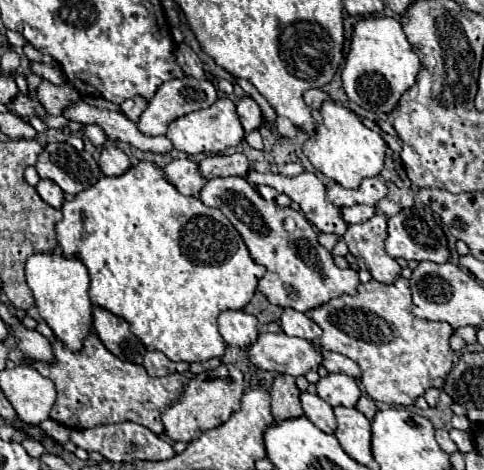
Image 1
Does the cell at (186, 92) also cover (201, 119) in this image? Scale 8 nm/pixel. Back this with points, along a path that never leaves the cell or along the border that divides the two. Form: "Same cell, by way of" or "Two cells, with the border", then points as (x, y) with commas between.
Two cells, with the border (166, 135), (167, 128), (173, 120), (195, 112), (195, 110), (209, 108), (218, 99)

